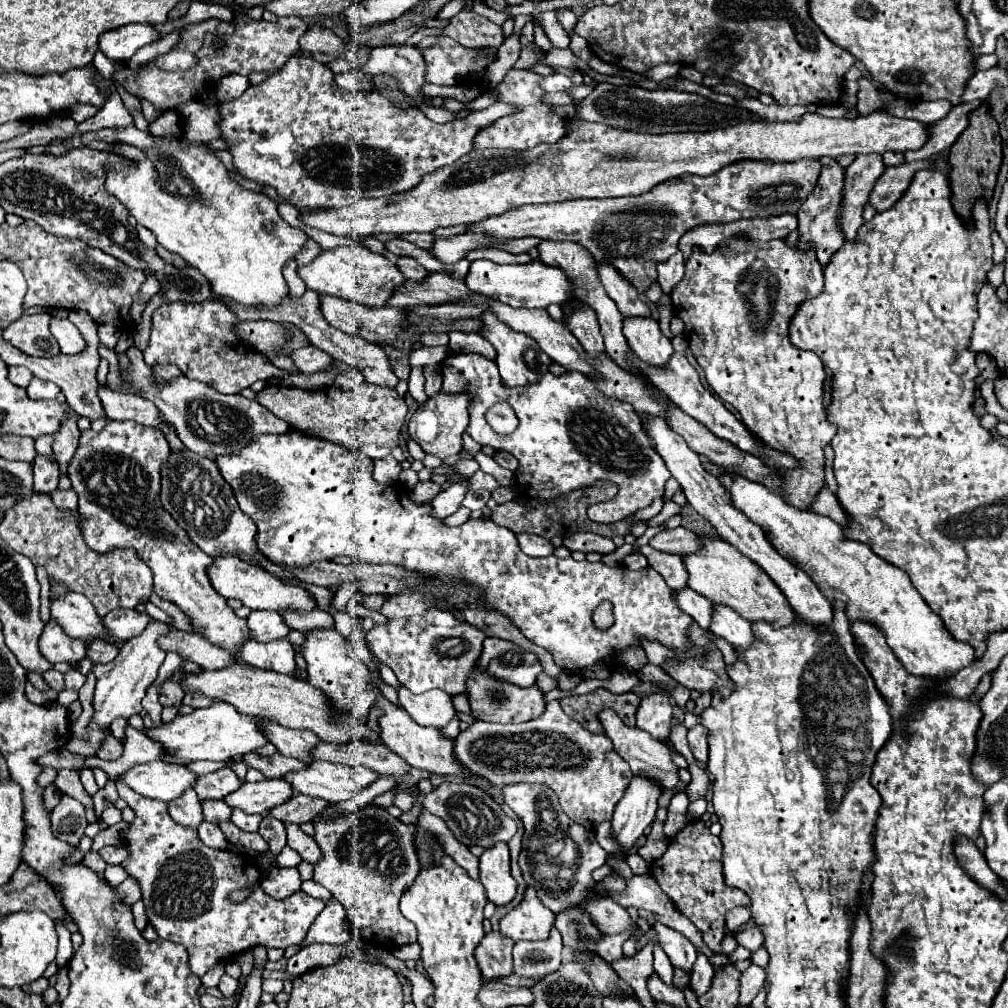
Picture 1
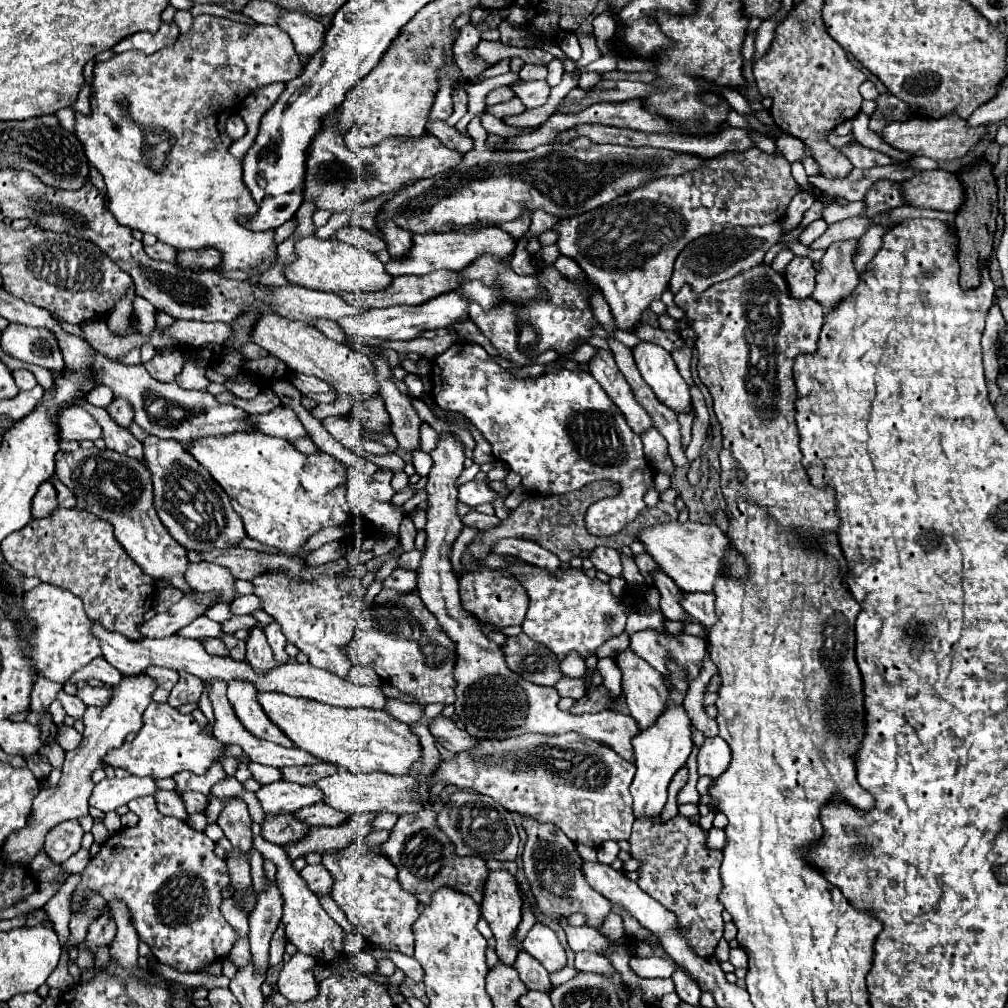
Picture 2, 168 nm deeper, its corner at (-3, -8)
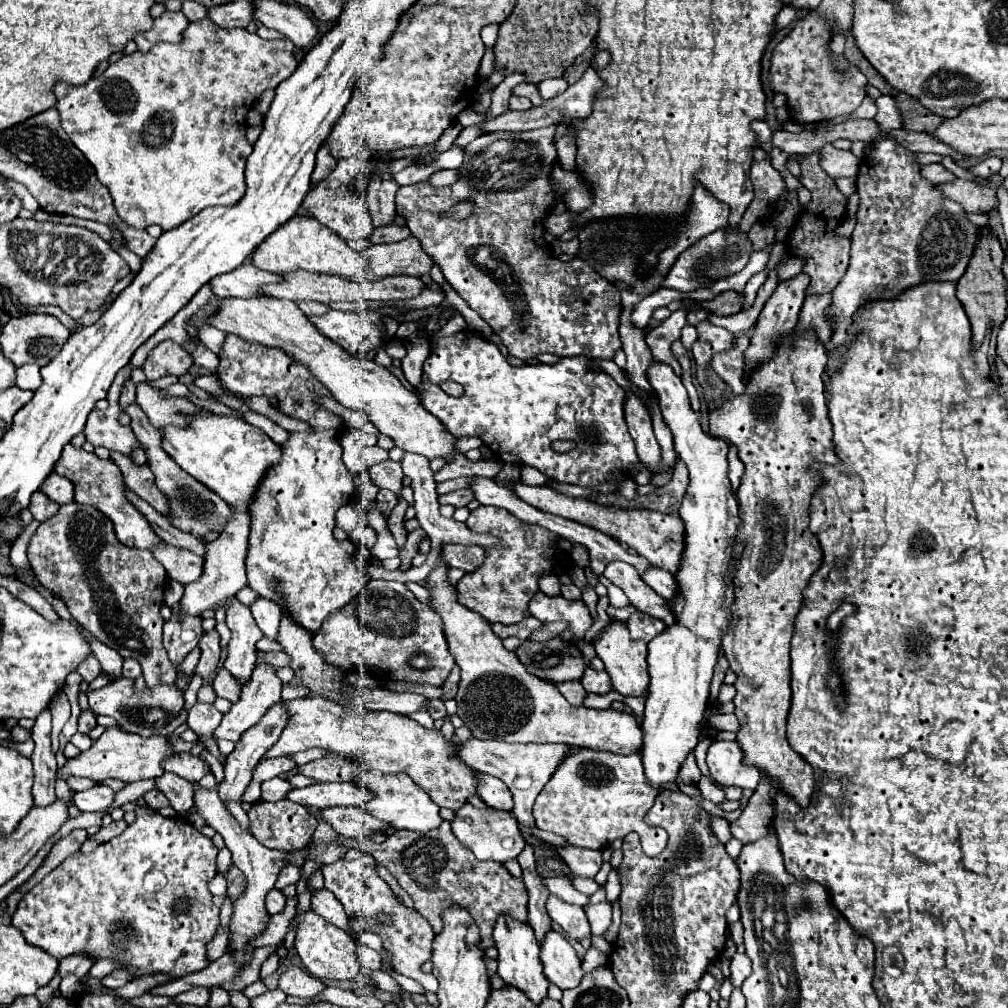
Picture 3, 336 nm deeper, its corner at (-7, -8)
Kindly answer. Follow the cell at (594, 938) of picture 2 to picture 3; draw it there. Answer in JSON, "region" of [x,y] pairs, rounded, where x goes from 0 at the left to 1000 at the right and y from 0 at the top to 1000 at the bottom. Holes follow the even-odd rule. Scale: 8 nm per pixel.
{"region":[[[546,889],[542,895],[542,903],[546,907],[546,911],[550,915],[554,915],[558,919],[558,923],[569,931],[569,933],[577,933],[577,931],[585,931],[585,917],[583,911],[579,907],[579,903],[575,899],[567,899],[560,893],[556,893],[554,889]]]}

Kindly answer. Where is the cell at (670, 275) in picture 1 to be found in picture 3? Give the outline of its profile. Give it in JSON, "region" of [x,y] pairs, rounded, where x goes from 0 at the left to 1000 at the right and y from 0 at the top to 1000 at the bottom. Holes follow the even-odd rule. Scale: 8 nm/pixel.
{"region":[[[675,306],[675,308],[667,310],[667,313],[663,317],[659,317],[653,325],[649,325],[641,333],[641,339],[643,339],[645,347],[649,349],[649,355],[665,361],[671,371],[675,371],[675,361],[669,357],[669,353],[665,349],[665,341],[675,335],[675,327],[679,325],[679,321],[681,321],[681,306]]]}

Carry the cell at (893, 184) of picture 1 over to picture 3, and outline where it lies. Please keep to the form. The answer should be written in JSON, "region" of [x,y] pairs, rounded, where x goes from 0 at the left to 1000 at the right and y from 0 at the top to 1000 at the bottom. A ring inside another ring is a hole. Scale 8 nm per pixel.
{"region":[[[986,173],[982,177],[978,177],[976,183],[972,181],[964,181],[964,179],[954,179],[948,177],[944,181],[937,181],[931,183],[929,187],[942,198],[950,200],[960,212],[974,212],[974,210],[982,210],[984,206],[990,204],[988,198],[988,188],[990,185],[994,185],[994,175]]]}

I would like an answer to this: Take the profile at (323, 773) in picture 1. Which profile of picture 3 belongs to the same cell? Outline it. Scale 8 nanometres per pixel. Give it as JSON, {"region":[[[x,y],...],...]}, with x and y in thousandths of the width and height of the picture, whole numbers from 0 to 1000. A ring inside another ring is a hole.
{"region":[[[363,764],[355,770],[355,778],[359,778],[369,788],[367,796],[363,798],[365,806],[377,813],[383,813],[393,823],[403,821],[413,825],[425,825],[429,821],[435,821],[435,817],[438,815],[435,808],[437,804],[435,798],[431,798],[429,792],[401,768],[379,768],[379,766]]]}

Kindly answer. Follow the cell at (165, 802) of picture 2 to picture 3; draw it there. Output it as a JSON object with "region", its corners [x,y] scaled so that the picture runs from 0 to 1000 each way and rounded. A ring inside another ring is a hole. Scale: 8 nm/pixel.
{"region":[[[153,782],[149,784],[149,786],[145,786],[145,788],[143,788],[143,794],[145,794],[145,798],[151,798],[149,802],[155,802],[155,804],[169,800],[167,792],[165,792],[157,782]]]}

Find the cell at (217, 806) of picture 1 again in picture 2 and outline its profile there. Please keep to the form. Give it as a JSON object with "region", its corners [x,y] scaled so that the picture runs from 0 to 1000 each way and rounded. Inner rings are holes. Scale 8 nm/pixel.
{"region":[[[179,786],[179,790],[181,790],[181,796],[185,798],[187,808],[204,804],[204,790],[200,790],[198,786]]]}

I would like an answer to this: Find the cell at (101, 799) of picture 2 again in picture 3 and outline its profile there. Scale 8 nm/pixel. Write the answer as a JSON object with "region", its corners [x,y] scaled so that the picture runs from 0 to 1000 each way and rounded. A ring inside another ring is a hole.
{"region":[[[97,778],[85,786],[75,786],[73,788],[73,798],[81,806],[103,806],[113,798],[115,786],[109,780]]]}

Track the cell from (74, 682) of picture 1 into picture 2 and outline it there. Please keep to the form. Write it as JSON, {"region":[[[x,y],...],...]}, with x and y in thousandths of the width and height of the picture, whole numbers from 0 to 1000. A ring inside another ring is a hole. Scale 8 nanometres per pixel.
{"region":[[[85,681],[85,683],[77,685],[75,690],[77,690],[85,700],[101,702],[101,698],[107,698],[107,696],[109,696],[109,681],[99,681],[99,683]]]}

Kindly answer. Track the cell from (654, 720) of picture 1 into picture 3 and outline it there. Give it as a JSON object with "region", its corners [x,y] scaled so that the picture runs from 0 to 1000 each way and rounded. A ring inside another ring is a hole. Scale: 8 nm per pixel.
{"region":[[[607,617],[601,625],[599,631],[587,635],[593,653],[601,659],[601,667],[607,673],[607,681],[611,687],[617,690],[639,690],[645,679],[645,669],[643,669],[643,659],[641,659],[641,639],[637,635],[625,635],[623,623],[615,617]]]}

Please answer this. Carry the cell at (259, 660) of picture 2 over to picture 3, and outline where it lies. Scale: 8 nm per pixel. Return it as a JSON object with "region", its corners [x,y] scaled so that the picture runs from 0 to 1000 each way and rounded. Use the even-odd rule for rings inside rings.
{"region":[[[256,653],[254,663],[248,671],[248,675],[240,681],[240,690],[232,698],[232,702],[222,710],[220,718],[214,722],[212,730],[230,734],[232,738],[238,734],[238,730],[256,718],[260,710],[278,694],[280,688],[280,677],[274,671],[274,661],[266,659],[264,655]]]}

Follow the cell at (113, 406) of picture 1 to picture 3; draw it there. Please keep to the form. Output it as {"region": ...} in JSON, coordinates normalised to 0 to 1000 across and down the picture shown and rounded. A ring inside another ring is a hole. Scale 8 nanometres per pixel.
{"region":[[[127,377],[125,381],[123,381],[123,385],[121,385],[121,391],[119,391],[119,405],[121,407],[125,407],[129,401],[133,401],[133,397],[135,397],[135,385],[133,385],[133,379],[131,377]]]}

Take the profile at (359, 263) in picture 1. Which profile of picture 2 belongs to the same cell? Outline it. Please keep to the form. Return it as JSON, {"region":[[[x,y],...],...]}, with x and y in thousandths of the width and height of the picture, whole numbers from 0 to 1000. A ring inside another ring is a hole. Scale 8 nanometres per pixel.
{"region":[[[312,232],[298,236],[292,242],[292,252],[294,252],[294,258],[282,266],[282,274],[286,280],[308,286],[308,288],[373,290],[373,288],[381,288],[389,280],[389,274],[383,272],[381,262],[369,250],[357,248],[333,236],[317,238]]]}

